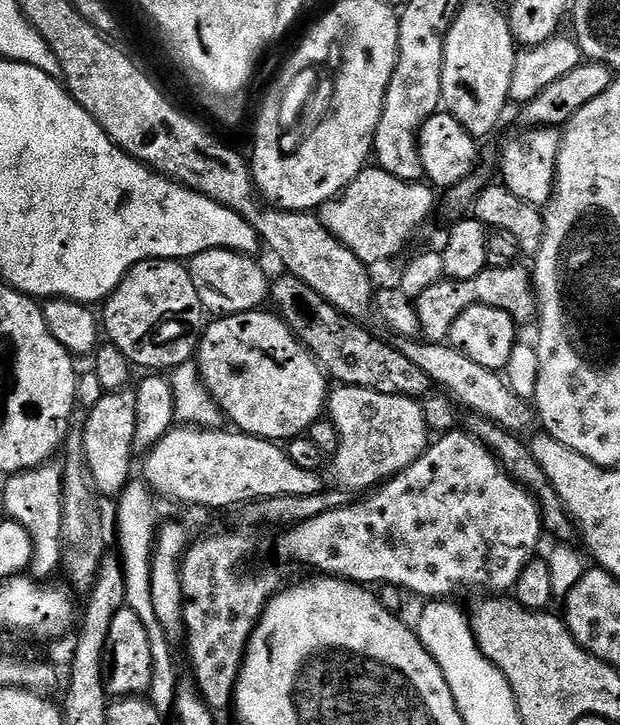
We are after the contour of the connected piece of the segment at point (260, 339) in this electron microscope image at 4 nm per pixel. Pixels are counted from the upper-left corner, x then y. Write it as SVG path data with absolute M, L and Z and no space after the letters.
M275 311L236 313L212 321L198 340L198 367L221 413L246 435L275 442L303 437L325 415L329 402L330 380L320 361Z

